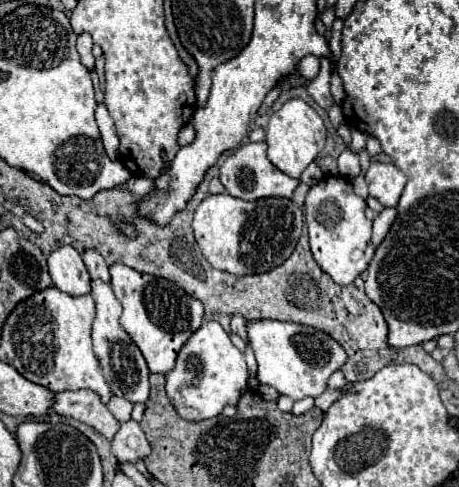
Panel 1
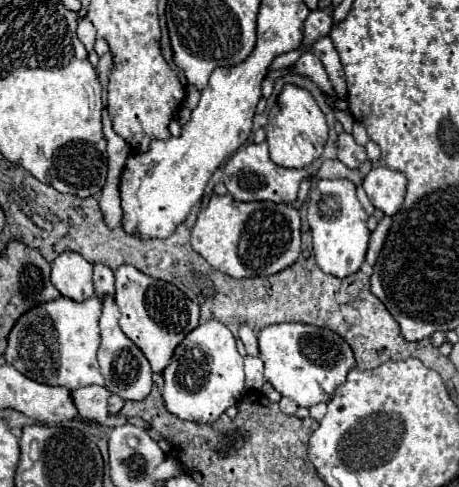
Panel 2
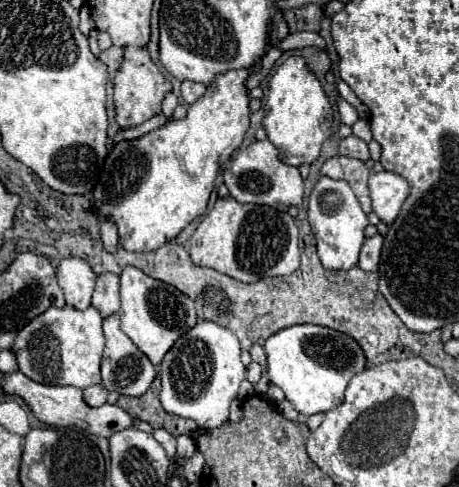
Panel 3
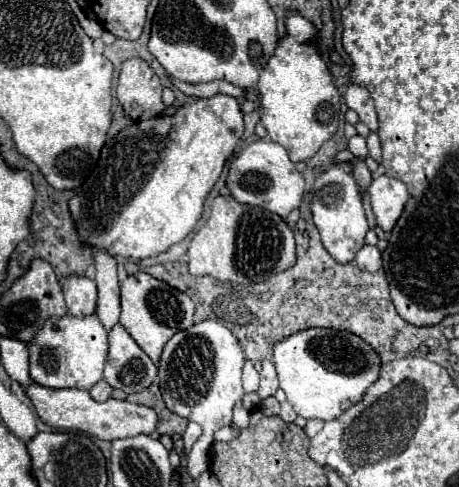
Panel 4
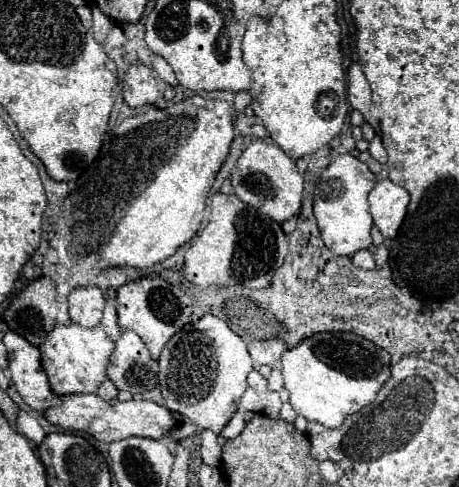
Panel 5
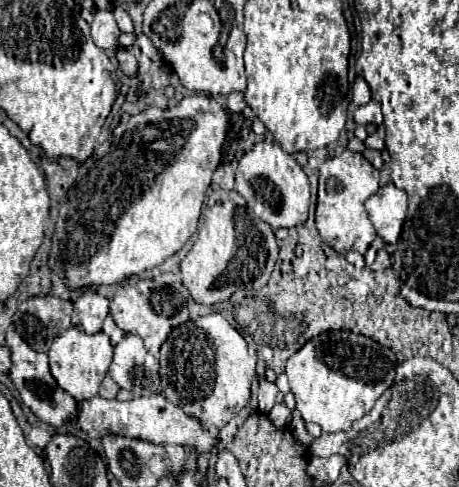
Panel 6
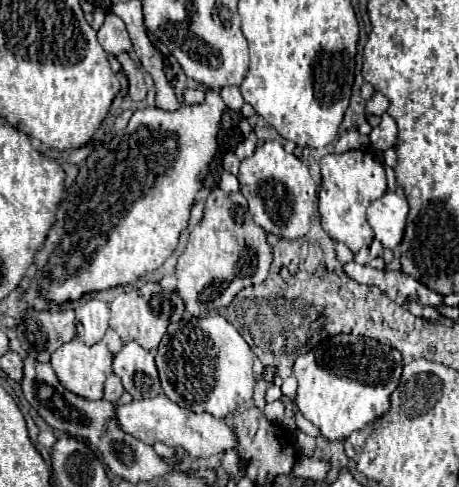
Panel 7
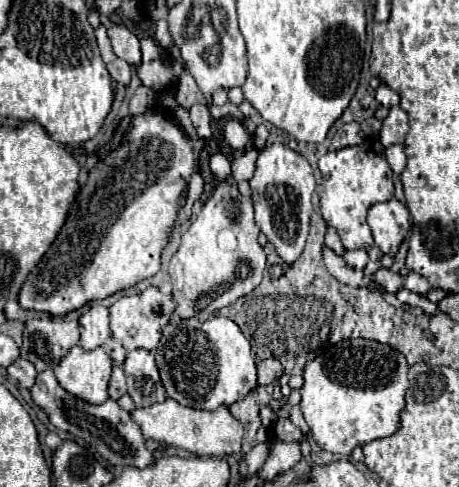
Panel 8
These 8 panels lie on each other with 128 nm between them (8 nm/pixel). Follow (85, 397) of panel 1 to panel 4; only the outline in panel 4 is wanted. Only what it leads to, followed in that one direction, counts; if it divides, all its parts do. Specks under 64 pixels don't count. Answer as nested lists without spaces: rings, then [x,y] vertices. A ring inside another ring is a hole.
[[[100,380],[100,382],[94,384],[88,392],[90,392],[90,396],[92,396],[96,402],[104,402],[104,400],[110,398],[110,394],[112,394],[112,386],[110,386],[108,382]]]

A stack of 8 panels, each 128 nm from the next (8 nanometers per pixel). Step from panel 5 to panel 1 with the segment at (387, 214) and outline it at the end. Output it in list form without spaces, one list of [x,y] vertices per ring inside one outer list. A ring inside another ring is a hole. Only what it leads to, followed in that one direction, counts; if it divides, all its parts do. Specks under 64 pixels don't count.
[[[372,162],[366,172],[366,184],[370,196],[374,196],[384,206],[398,204],[406,182],[408,182],[406,174],[392,162]]]

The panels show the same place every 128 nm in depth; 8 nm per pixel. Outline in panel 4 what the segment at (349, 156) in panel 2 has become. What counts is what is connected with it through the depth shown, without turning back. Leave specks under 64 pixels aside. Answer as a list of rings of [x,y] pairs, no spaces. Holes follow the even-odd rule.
[[[352,136],[350,140],[348,140],[348,150],[354,154],[354,156],[358,156],[358,158],[368,158],[368,148],[366,148],[366,138],[362,138],[362,136]]]

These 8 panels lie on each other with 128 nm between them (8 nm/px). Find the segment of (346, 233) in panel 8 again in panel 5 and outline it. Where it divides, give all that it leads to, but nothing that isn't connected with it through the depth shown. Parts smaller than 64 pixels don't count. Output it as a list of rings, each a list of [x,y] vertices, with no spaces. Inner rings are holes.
[[[340,154],[316,180],[314,186],[314,218],[324,244],[342,258],[354,256],[358,250],[368,248],[372,216],[368,208],[368,192],[376,176],[352,154]]]

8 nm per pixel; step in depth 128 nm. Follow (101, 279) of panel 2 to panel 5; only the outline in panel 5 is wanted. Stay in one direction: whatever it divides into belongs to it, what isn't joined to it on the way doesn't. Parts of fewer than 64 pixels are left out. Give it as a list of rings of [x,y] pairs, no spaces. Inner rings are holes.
[[[106,288],[106,304],[104,304],[104,314],[102,314],[100,326],[104,328],[104,332],[110,338],[116,338],[120,334],[120,326],[118,326],[118,318],[116,318],[116,290],[114,288]]]

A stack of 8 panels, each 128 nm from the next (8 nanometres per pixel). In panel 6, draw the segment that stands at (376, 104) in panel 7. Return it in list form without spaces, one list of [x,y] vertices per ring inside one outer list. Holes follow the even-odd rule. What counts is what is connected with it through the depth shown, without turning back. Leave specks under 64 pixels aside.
[[[374,100],[368,102],[366,106],[358,106],[354,110],[354,122],[360,124],[360,126],[366,126],[366,124],[374,122],[376,120],[376,110],[378,110],[378,104]]]

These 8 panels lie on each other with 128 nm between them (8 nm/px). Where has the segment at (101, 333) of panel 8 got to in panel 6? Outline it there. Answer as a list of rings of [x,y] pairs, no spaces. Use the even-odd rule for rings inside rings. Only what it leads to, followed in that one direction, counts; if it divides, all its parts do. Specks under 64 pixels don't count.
[[[86,290],[76,302],[72,312],[72,326],[82,332],[94,334],[100,330],[104,318],[108,316],[108,298],[94,290]]]

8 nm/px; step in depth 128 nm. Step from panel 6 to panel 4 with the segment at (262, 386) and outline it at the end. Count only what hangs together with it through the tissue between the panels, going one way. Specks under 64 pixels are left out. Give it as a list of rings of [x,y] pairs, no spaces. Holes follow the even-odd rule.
[[[250,360],[244,362],[244,374],[242,374],[242,382],[244,382],[244,390],[246,392],[254,392],[258,388],[258,382],[260,382],[260,376],[254,368],[254,364]]]

